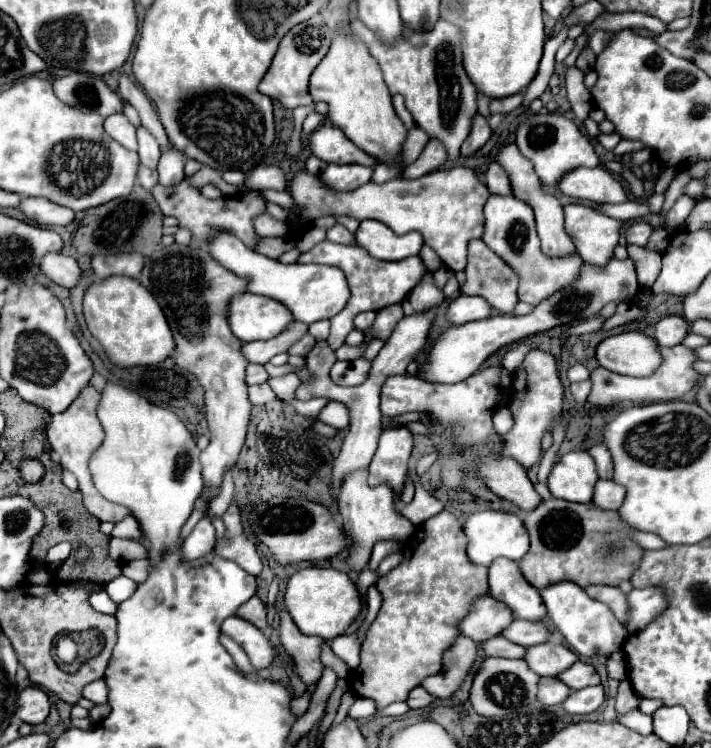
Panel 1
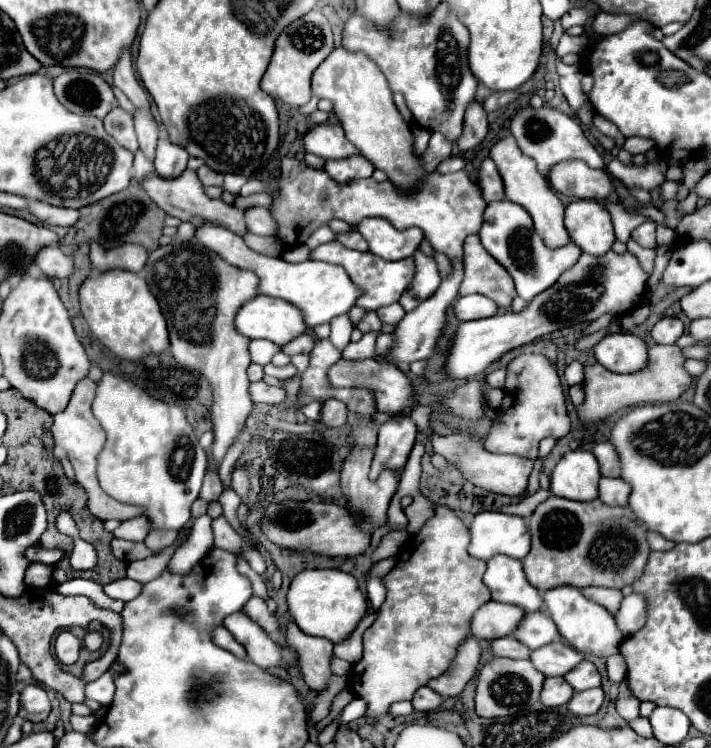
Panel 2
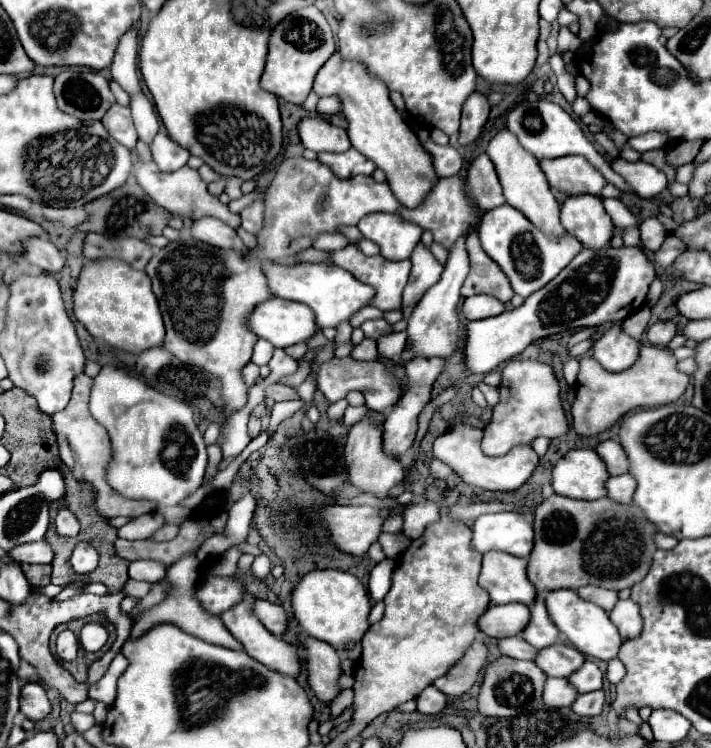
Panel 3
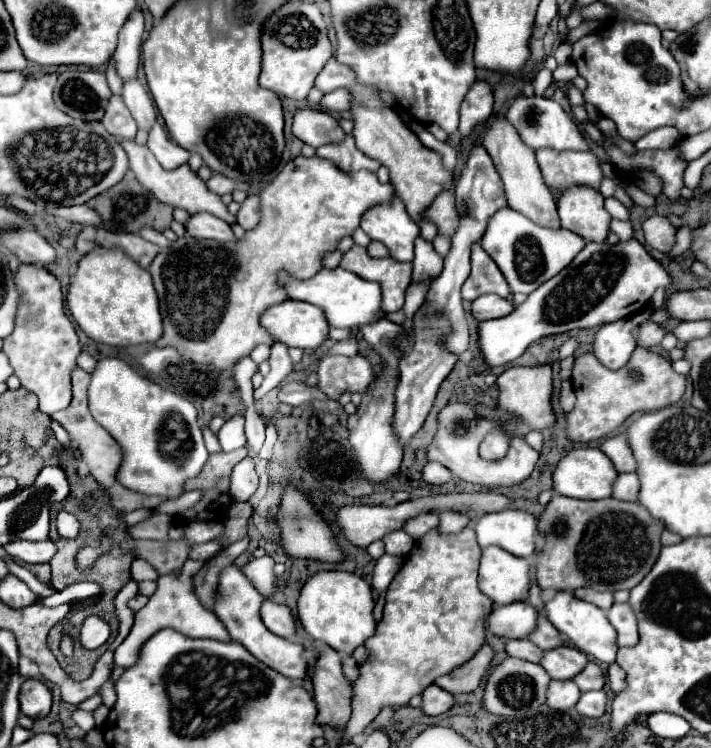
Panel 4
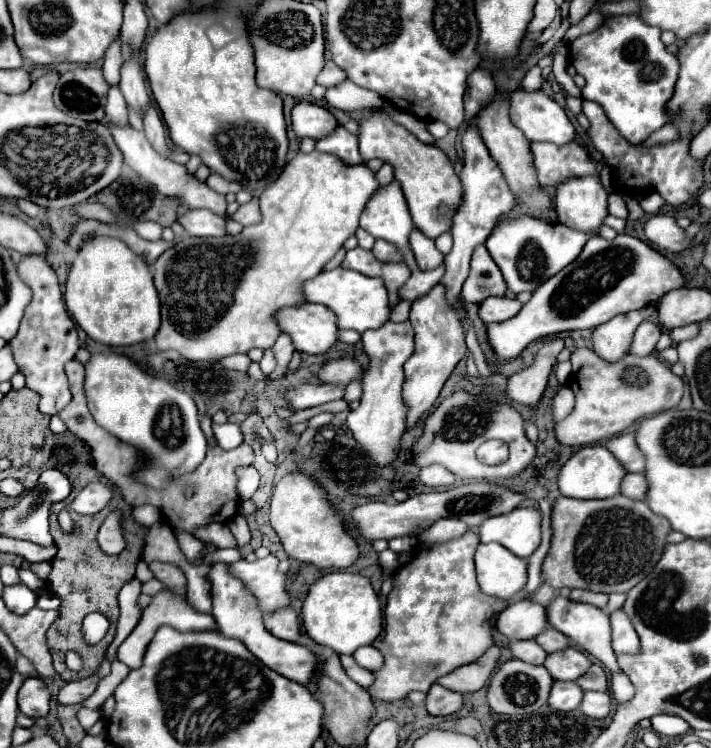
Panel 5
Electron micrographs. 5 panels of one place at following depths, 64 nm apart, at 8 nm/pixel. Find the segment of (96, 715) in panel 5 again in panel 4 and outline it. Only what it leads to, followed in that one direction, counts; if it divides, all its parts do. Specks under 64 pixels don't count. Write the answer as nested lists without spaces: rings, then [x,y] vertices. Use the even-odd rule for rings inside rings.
[[[76,710],[74,714],[72,714],[72,720],[84,730],[84,732],[88,732],[88,730],[92,730],[94,728],[94,718],[92,718],[92,714],[90,712],[84,712],[84,710]]]

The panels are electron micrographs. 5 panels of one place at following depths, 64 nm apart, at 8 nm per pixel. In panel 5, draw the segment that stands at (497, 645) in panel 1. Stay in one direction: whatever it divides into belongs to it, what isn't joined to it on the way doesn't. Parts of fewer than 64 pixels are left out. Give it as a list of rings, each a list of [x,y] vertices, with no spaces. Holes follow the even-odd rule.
[[[516,640],[516,642],[510,642],[508,648],[514,658],[530,662],[530,664],[542,664],[544,658],[548,656],[548,652],[540,648],[534,640]]]

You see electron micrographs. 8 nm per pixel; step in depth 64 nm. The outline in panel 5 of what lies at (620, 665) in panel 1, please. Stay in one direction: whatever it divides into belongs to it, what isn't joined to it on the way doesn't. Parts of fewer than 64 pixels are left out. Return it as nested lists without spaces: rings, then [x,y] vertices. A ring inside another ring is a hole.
[[[622,670],[612,672],[610,688],[612,688],[612,694],[614,694],[614,698],[618,702],[626,702],[634,694],[634,686],[632,686],[632,682],[628,680],[628,676]]]

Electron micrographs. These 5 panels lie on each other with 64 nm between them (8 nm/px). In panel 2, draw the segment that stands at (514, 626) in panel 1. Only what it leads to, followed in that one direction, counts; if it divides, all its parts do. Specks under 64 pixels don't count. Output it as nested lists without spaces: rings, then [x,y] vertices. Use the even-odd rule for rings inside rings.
[[[538,610],[536,614],[526,614],[518,628],[510,634],[518,642],[524,642],[528,648],[536,650],[544,644],[550,644],[556,638],[558,630],[554,630],[552,618],[548,618],[546,610]]]

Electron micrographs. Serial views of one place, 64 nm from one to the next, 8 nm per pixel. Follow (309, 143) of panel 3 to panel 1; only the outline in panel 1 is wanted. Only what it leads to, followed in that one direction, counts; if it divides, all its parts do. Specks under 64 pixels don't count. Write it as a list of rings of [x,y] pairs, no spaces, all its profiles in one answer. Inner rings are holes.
[[[324,126],[310,136],[312,154],[328,164],[360,164],[374,168],[378,164],[376,158],[360,150],[354,142],[350,142],[340,128]]]

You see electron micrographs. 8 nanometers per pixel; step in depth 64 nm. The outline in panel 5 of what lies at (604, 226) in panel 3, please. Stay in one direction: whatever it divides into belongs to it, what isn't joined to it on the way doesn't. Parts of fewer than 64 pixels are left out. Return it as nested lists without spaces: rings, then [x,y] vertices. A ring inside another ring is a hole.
[[[570,178],[556,190],[558,222],[588,236],[600,236],[600,226],[608,216],[606,198],[600,178]]]

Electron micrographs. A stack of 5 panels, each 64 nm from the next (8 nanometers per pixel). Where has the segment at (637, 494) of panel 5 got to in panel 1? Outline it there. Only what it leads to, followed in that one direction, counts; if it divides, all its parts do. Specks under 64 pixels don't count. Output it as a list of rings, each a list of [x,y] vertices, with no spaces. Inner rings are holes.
[[[598,480],[592,504],[600,510],[618,510],[624,502],[624,488],[614,480]]]

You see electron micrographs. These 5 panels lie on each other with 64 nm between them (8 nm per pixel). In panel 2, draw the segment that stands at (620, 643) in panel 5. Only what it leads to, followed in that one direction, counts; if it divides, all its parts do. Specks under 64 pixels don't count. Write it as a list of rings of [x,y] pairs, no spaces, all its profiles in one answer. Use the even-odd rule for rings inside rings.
[[[632,592],[622,600],[622,606],[614,618],[620,630],[624,632],[624,636],[632,636],[644,626],[648,618],[648,602],[644,600],[646,600],[644,594],[636,594],[636,592]]]

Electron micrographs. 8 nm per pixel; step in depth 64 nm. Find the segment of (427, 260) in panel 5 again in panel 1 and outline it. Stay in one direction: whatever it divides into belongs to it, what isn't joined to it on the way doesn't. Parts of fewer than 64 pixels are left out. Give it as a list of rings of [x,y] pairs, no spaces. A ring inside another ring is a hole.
[[[428,274],[428,278],[424,278],[424,282],[420,282],[420,286],[416,286],[416,290],[412,290],[412,294],[408,294],[408,298],[404,298],[402,308],[406,316],[412,314],[422,314],[428,312],[436,306],[440,306],[444,302],[444,294],[442,290],[438,290],[432,282],[432,274]]]

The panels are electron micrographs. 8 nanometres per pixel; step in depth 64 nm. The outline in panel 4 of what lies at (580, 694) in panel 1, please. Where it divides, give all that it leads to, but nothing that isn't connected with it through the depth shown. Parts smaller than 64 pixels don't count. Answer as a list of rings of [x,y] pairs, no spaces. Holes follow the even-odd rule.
[[[596,690],[596,692],[584,692],[576,704],[578,714],[582,716],[590,716],[590,718],[598,718],[604,714],[606,710],[606,694],[604,690]]]

